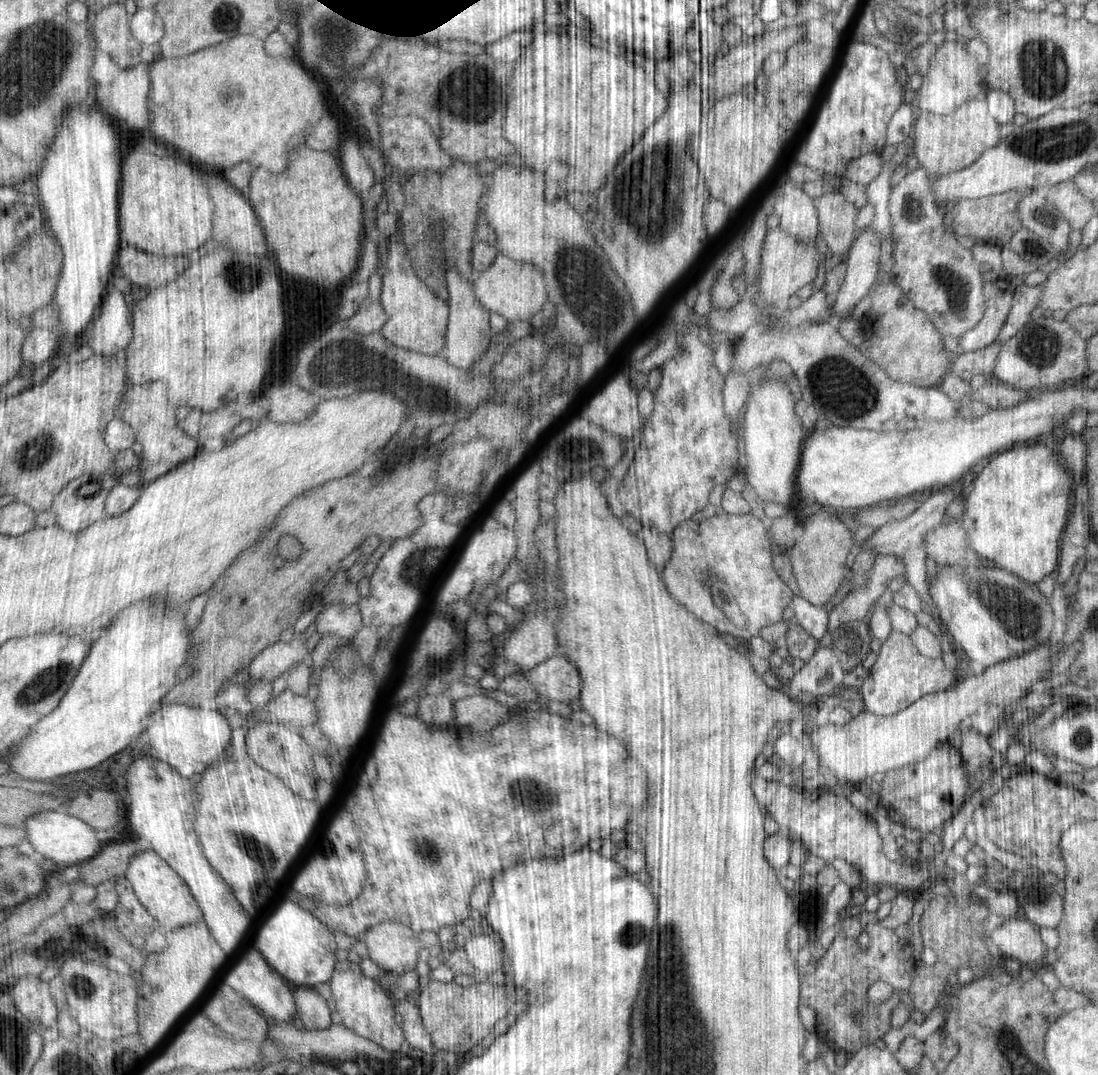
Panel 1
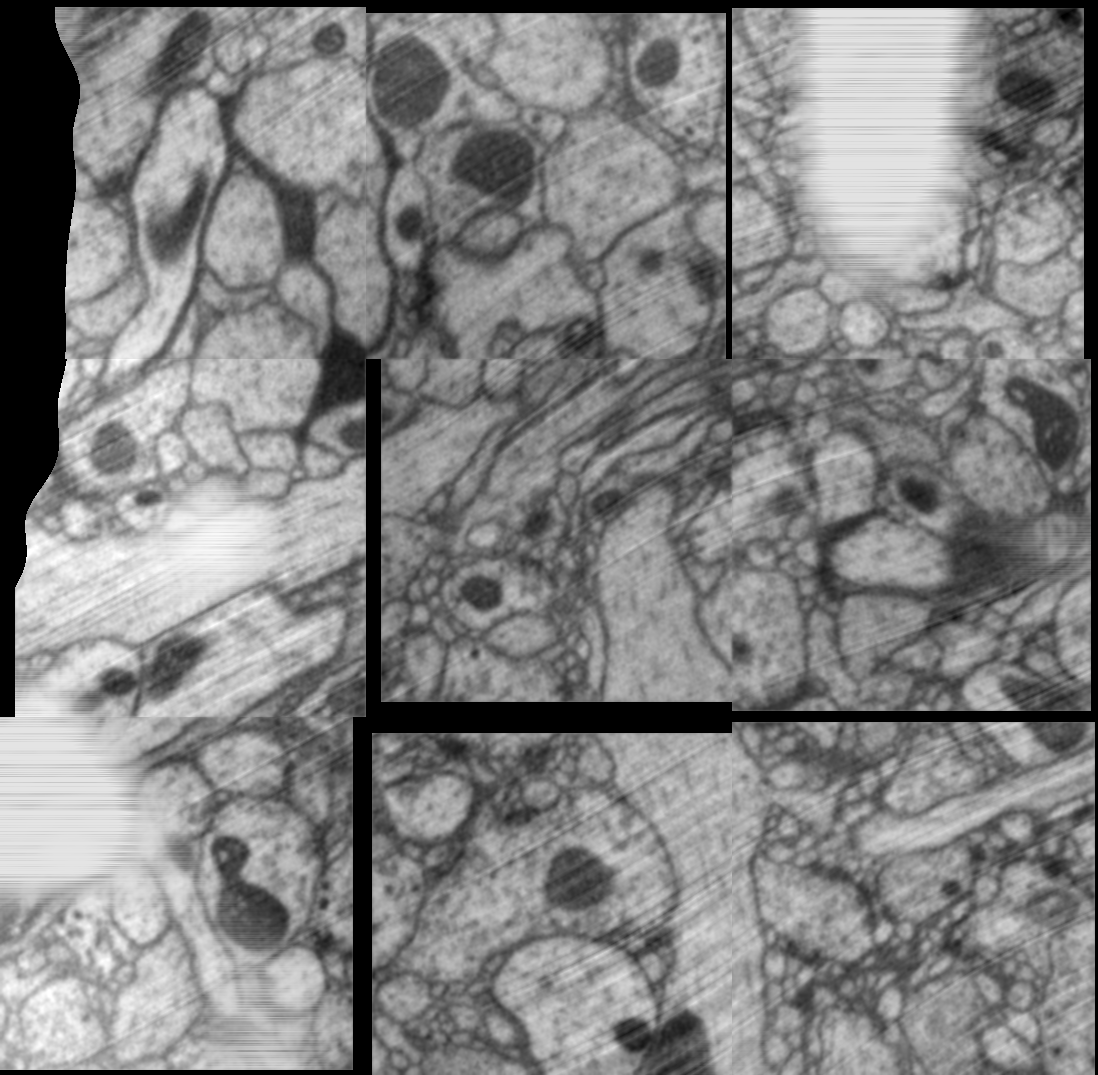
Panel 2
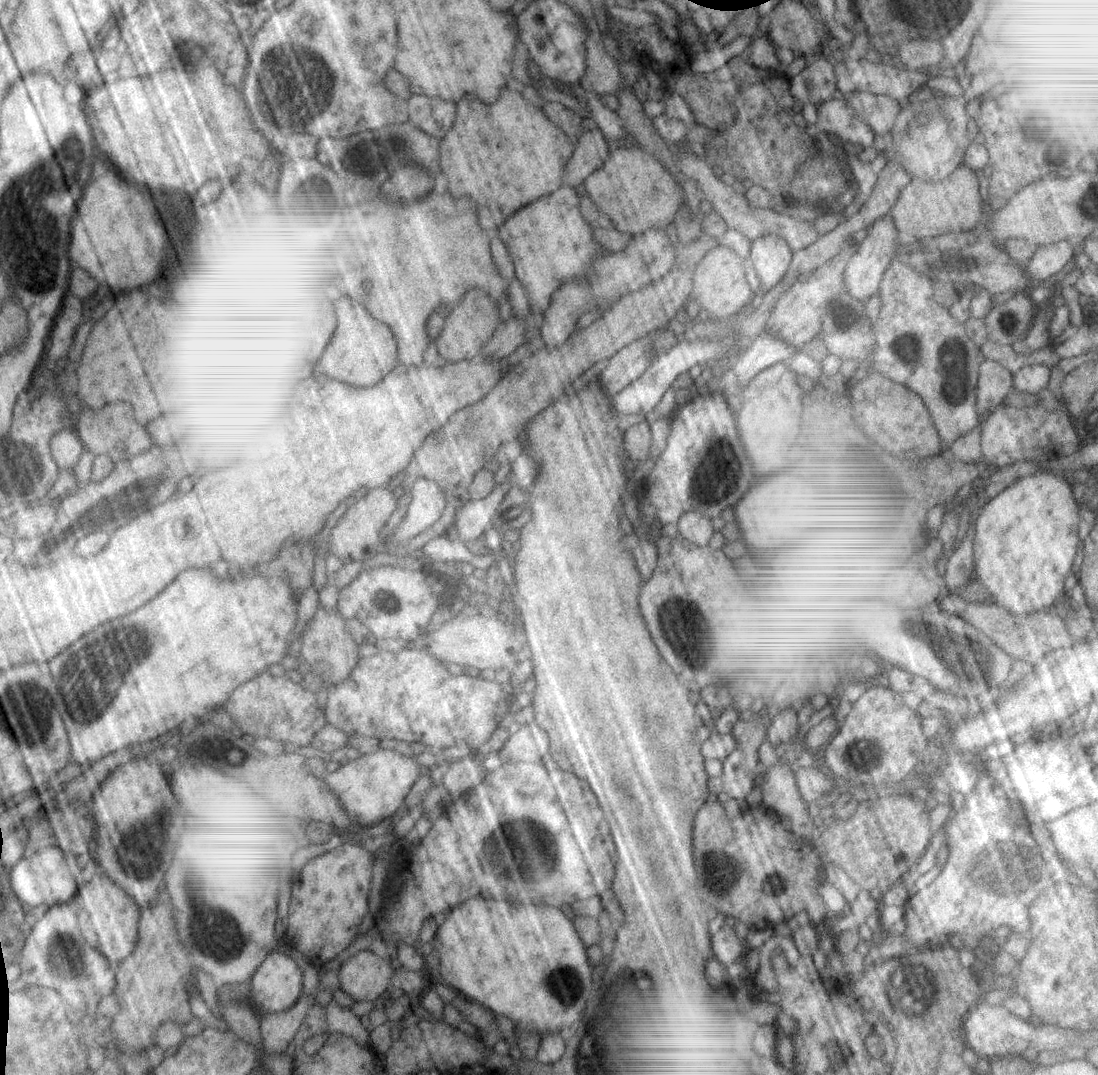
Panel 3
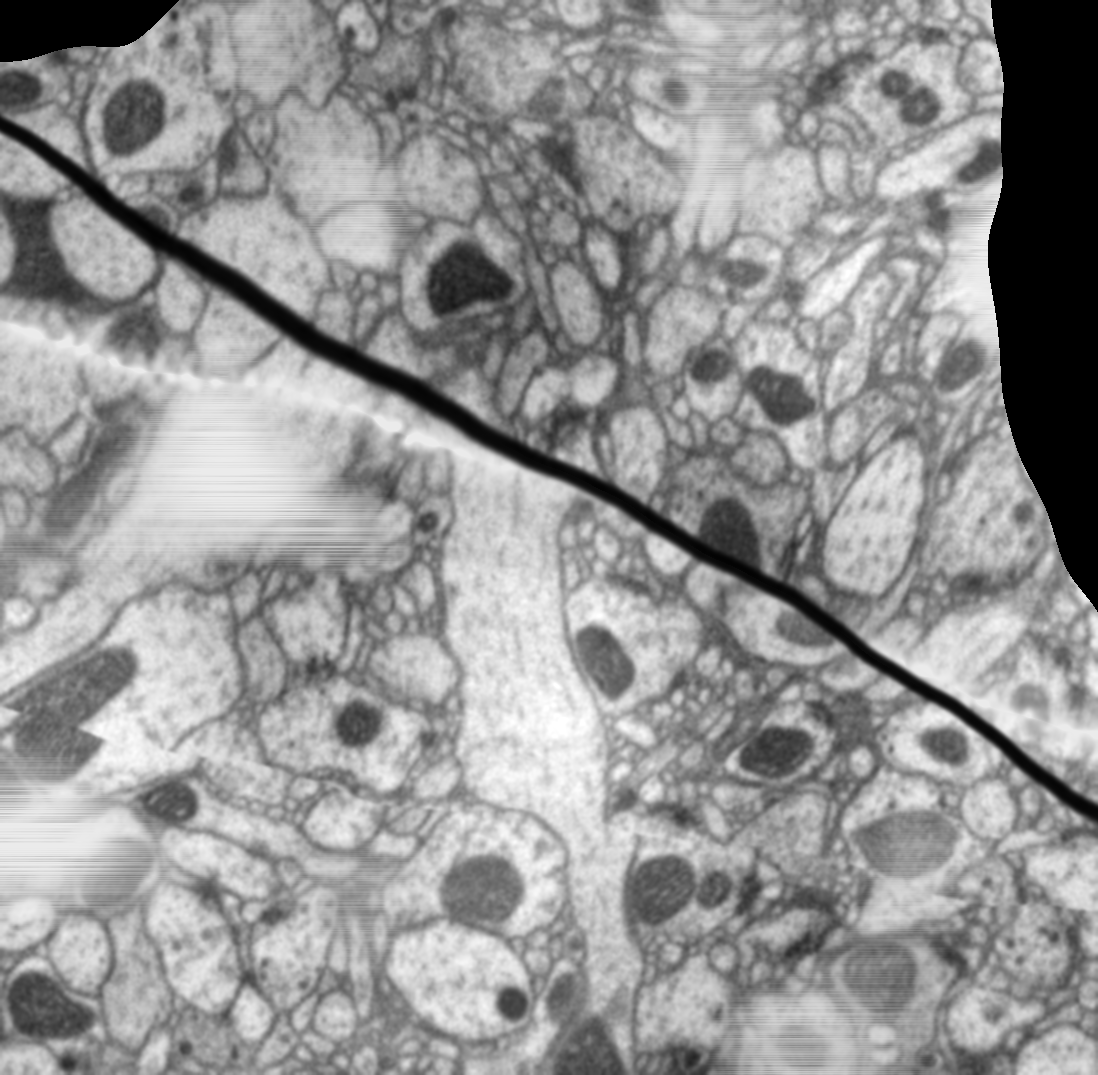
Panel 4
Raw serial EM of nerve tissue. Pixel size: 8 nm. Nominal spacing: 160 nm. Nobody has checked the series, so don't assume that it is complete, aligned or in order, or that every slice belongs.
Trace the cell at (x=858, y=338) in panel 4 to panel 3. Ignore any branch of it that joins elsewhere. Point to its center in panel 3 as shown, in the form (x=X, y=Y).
(x=993, y=382)

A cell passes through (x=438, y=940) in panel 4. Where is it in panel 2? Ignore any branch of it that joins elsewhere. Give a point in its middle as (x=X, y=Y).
(x=588, y=1010)

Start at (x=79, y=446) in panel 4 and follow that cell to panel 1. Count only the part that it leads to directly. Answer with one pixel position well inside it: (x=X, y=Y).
(x=224, y=421)

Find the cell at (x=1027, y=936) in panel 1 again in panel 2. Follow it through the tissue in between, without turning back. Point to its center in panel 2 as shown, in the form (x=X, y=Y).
(x=999, y=1047)

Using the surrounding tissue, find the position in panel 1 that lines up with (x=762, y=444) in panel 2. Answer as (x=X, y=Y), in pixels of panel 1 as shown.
(x=705, y=375)

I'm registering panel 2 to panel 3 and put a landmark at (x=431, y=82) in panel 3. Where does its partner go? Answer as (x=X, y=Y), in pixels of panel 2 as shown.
(x=539, y=91)

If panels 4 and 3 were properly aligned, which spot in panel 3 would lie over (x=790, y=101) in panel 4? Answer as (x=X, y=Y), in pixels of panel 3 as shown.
(x=966, y=122)

